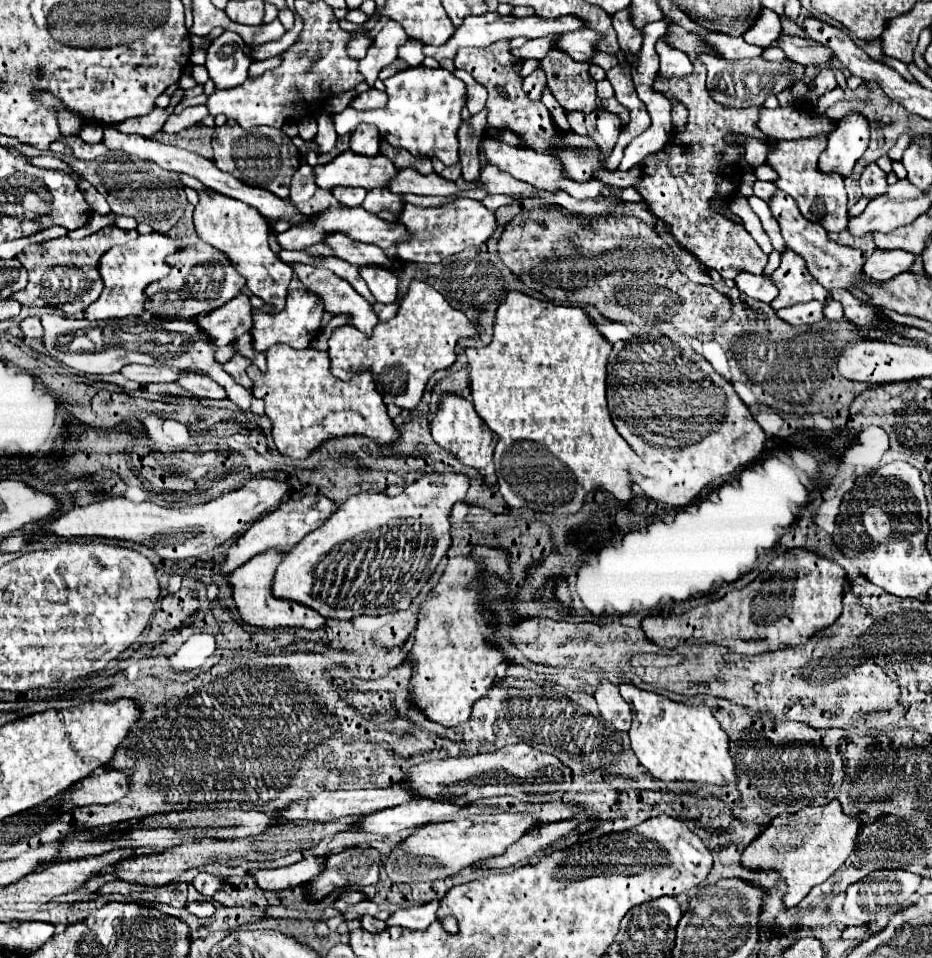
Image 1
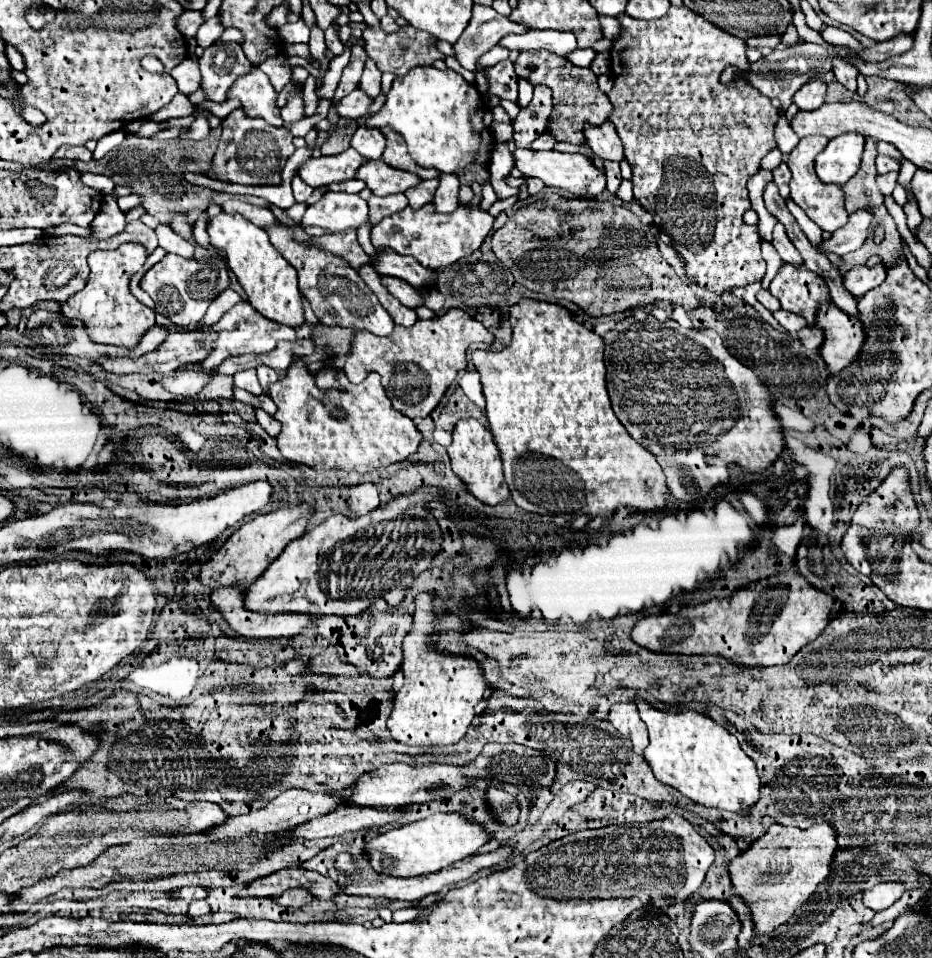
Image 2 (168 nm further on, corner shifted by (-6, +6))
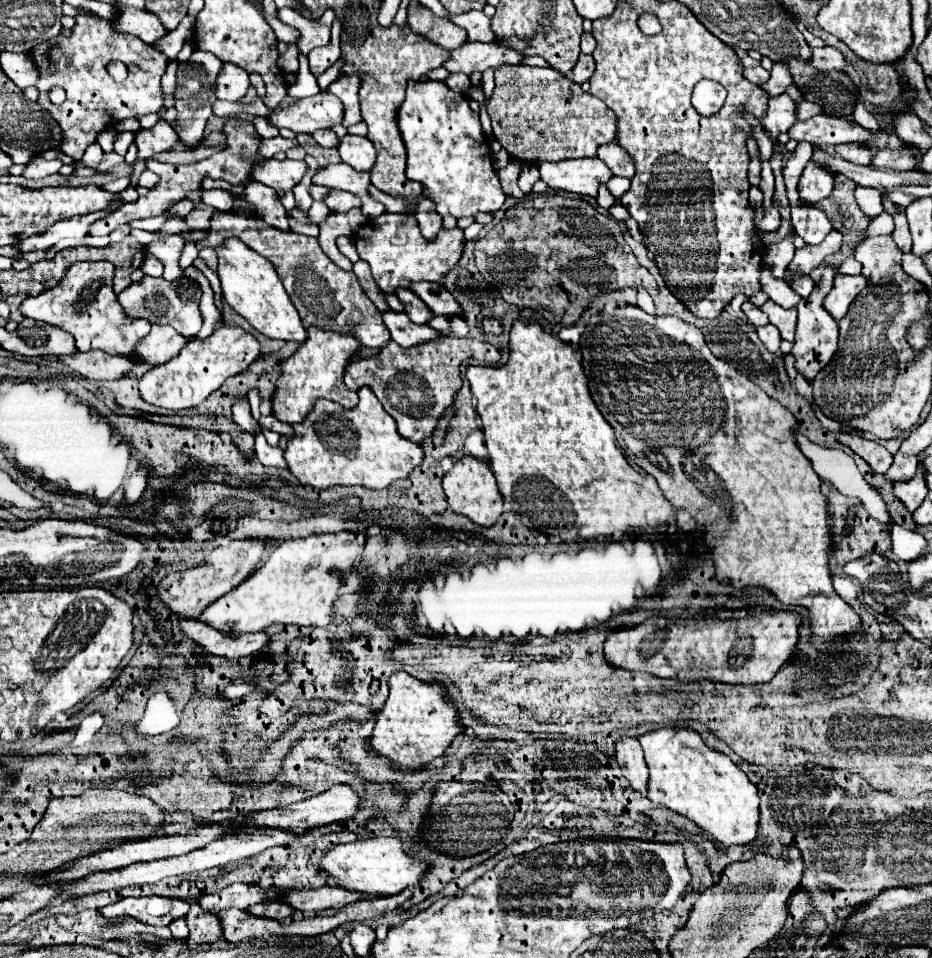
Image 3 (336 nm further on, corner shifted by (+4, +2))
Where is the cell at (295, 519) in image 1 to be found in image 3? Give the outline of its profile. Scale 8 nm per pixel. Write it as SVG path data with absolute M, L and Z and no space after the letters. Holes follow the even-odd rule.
M248 537L243 540L234 540L227 547L221 546L215 549L211 555L213 561L201 567L183 571L183 573L167 575L157 587L159 601L165 605L167 611L175 613L177 619L197 619L209 603L223 597L237 585L241 585L249 577L249 573L257 569L257 563L261 562L263 550L268 542L267 539L259 540L256 537Z

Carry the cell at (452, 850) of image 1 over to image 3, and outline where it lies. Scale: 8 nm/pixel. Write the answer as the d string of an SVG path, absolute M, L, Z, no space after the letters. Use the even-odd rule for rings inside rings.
M375 837L375 839L359 839L353 843L337 845L329 849L321 861L321 871L325 871L331 879L335 879L335 885L347 891L363 893L369 897L391 897L401 893L407 887L413 887L419 883L425 863L419 863L405 851L401 851L401 841L395 837Z

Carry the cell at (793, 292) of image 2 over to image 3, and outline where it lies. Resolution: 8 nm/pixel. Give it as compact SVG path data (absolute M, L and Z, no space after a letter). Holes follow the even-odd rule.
M767 301L763 305L763 311L769 317L769 323L775 325L781 333L783 341L793 341L795 335L795 325L797 325L797 309L783 309L773 301Z

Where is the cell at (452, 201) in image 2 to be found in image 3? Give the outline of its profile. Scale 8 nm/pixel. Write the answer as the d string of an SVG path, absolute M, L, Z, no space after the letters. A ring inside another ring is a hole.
M421 199L419 201L419 207L417 207L417 213L415 213L415 219L421 227L421 233L425 239L433 241L441 229L441 215L435 211L435 205L429 201L429 199Z

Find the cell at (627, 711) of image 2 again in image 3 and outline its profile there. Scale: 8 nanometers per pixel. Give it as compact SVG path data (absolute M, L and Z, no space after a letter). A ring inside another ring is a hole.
M621 739L617 741L617 763L625 775L625 779L631 783L635 791L641 795L647 795L647 781L649 781L649 769L643 759L643 749L639 747L637 739Z

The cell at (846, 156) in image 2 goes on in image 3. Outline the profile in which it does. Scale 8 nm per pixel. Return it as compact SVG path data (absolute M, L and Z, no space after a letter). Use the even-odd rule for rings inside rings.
M807 163L801 179L799 179L799 201L803 205L817 205L819 201L823 201L829 193L831 193L831 183L833 183L833 175L827 175L821 167L815 167L815 163Z

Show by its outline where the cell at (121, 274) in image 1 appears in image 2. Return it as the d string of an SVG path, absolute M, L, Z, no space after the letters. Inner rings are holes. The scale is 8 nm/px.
M123 243L113 251L93 251L89 255L89 279L83 291L75 293L61 305L61 313L67 319L79 319L95 343L135 347L141 335L155 323L155 311L139 303L129 289L131 277L143 269L149 253L141 243Z

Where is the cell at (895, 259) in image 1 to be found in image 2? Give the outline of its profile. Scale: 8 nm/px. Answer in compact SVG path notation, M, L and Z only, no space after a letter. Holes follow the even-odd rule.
M883 261L877 263L877 265L873 265L873 267L861 265L861 267L853 267L851 271L845 273L843 285L849 287L849 293L853 297L861 297L869 289L879 287L885 281L885 275L887 275L887 269L885 269L885 263Z

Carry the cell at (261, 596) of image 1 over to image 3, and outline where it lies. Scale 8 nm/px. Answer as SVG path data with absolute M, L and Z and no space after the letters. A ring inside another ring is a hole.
M183 619L179 623L181 633L201 645L209 655L221 655L227 659L239 659L245 655L253 655L267 645L267 635L247 633L247 635L219 635L219 631L211 631L203 627L197 619Z

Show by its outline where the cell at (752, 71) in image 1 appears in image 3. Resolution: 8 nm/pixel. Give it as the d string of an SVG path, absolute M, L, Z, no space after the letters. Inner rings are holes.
M817 47L813 49L813 59L811 65L819 71L831 71L831 69L845 69L847 61L845 57L833 49L833 47Z

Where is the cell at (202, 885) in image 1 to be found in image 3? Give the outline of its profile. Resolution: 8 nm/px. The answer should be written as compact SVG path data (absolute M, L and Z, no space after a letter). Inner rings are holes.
M125 897L117 903L99 909L99 915L107 919L115 917L133 917L141 923L163 927L171 921L185 917L189 911L189 903L183 899L169 899L169 897Z

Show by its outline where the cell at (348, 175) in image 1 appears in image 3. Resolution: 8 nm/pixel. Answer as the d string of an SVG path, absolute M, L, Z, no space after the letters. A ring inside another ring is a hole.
M267 159L259 165L255 165L255 169L251 171L251 181L263 183L275 191L289 191L293 189L303 173L305 173L305 161L291 161L291 159Z

